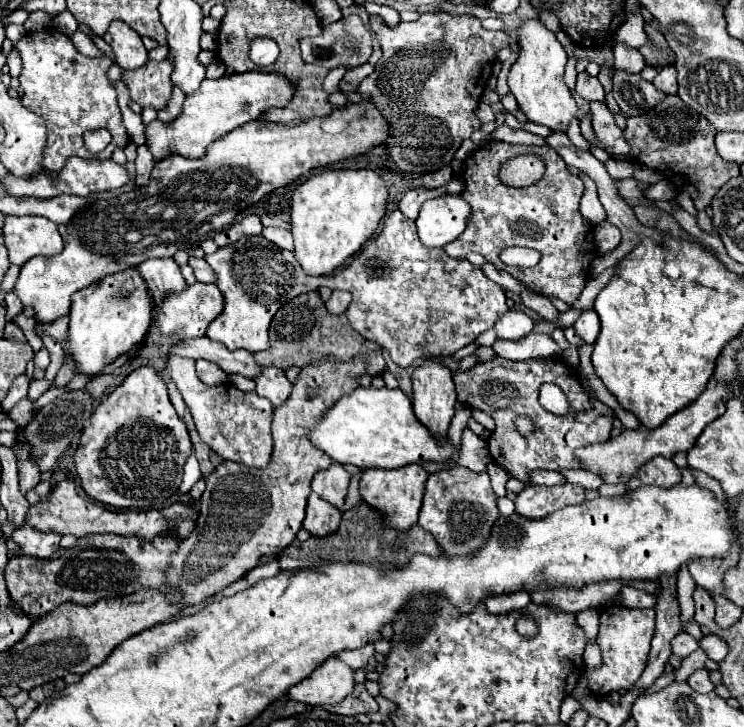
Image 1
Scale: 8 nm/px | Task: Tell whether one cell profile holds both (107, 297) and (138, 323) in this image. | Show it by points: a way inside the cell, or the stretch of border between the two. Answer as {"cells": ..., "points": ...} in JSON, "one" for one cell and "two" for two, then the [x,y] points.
{"cells":"one","points":[[124,312]]}

